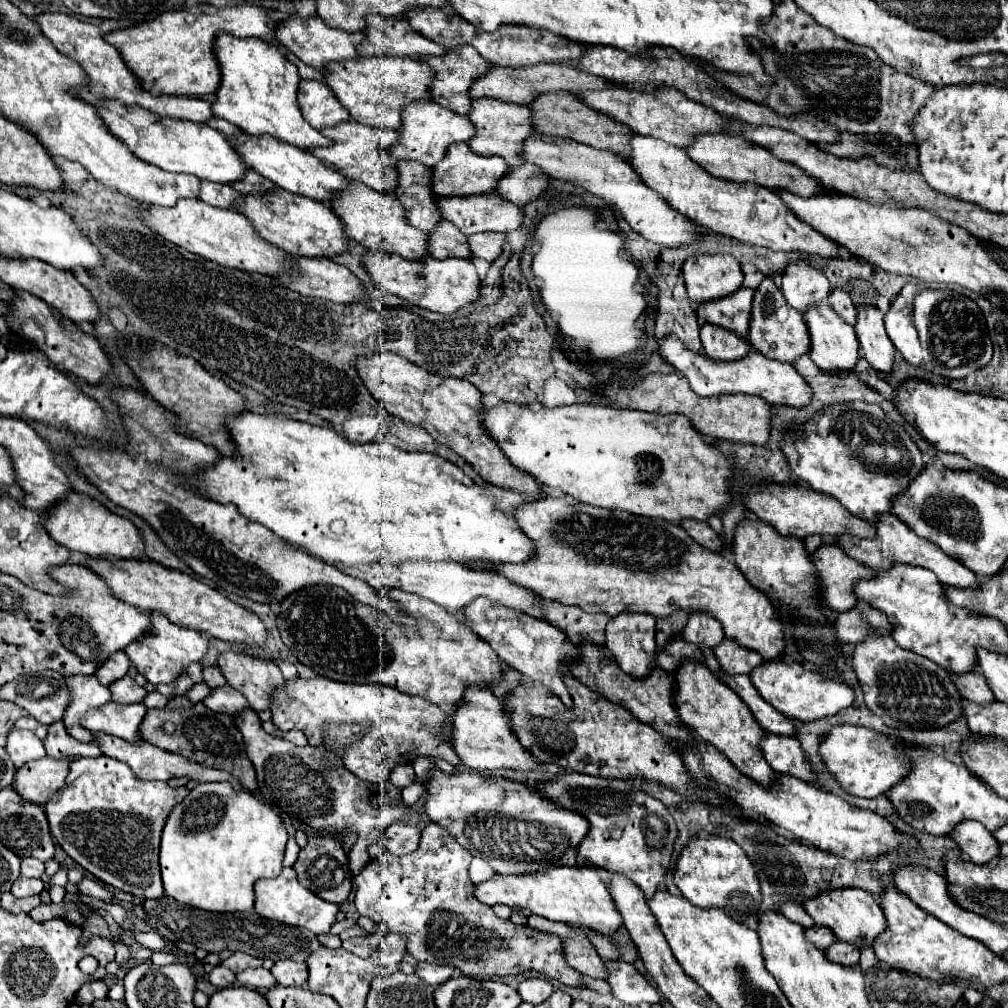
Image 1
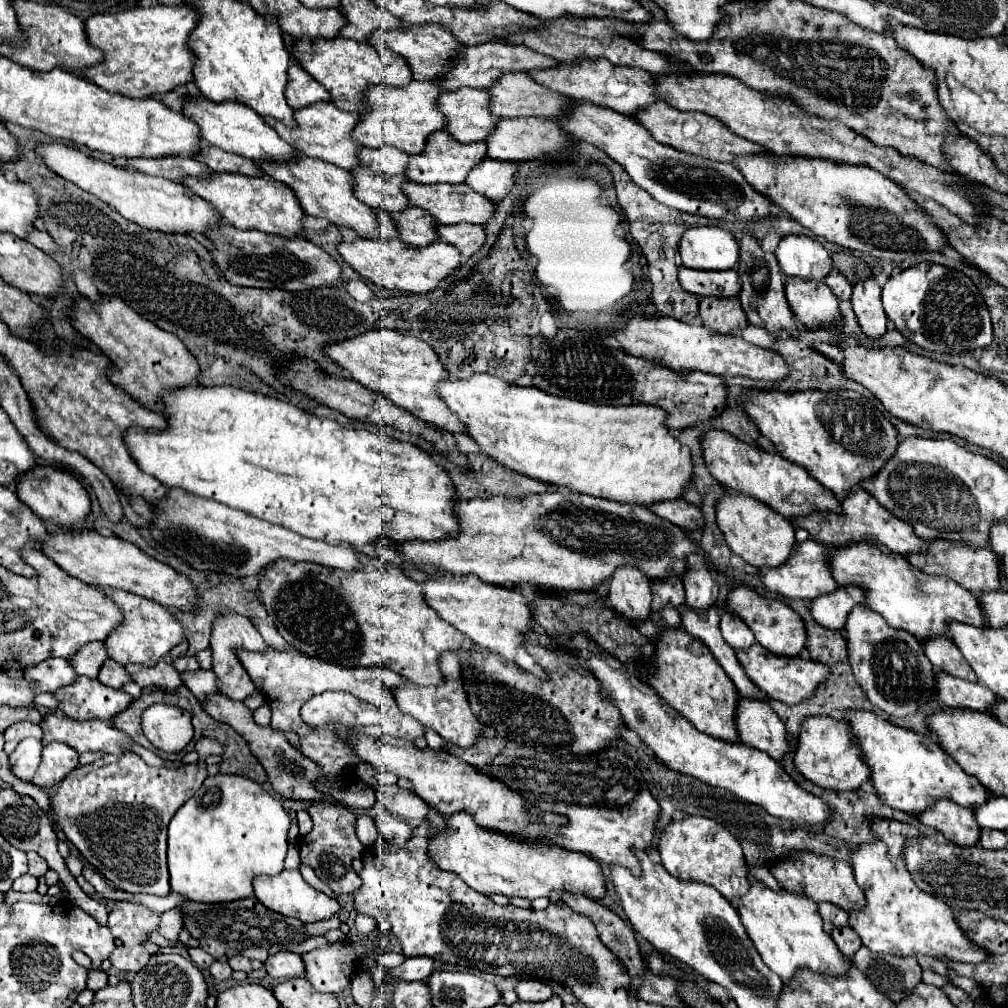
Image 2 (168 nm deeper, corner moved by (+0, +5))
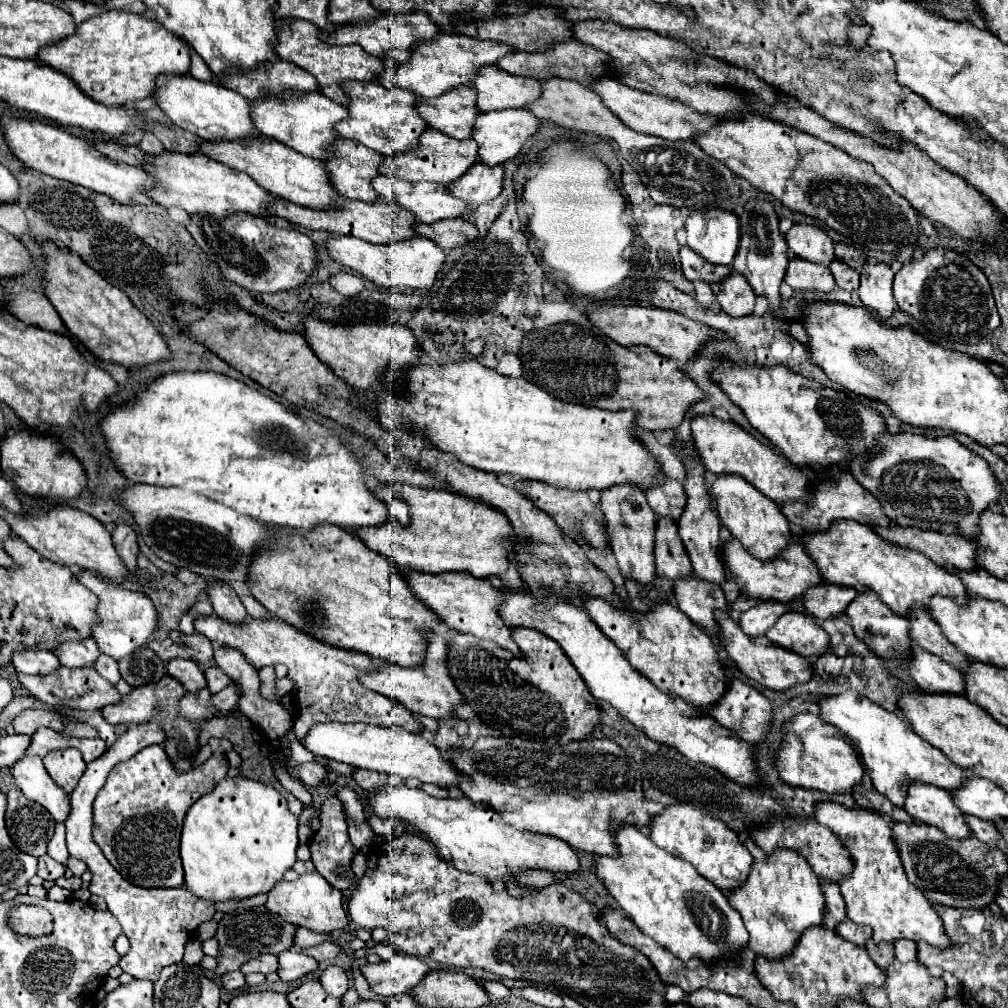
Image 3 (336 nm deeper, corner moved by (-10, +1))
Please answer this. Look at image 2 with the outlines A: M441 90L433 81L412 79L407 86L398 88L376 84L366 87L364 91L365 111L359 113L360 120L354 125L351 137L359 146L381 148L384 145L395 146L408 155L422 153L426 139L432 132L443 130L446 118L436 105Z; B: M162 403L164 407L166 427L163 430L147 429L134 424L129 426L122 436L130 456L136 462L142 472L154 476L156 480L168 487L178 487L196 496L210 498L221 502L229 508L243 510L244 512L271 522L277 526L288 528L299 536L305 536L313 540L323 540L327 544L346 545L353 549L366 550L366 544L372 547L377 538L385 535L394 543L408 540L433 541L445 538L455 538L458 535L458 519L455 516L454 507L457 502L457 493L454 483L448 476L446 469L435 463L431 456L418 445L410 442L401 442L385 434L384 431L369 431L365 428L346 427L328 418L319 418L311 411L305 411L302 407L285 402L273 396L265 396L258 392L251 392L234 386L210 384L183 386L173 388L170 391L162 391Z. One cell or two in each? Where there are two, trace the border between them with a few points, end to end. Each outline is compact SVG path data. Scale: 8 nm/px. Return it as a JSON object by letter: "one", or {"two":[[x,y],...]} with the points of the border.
{"A":"one","B":"one"}

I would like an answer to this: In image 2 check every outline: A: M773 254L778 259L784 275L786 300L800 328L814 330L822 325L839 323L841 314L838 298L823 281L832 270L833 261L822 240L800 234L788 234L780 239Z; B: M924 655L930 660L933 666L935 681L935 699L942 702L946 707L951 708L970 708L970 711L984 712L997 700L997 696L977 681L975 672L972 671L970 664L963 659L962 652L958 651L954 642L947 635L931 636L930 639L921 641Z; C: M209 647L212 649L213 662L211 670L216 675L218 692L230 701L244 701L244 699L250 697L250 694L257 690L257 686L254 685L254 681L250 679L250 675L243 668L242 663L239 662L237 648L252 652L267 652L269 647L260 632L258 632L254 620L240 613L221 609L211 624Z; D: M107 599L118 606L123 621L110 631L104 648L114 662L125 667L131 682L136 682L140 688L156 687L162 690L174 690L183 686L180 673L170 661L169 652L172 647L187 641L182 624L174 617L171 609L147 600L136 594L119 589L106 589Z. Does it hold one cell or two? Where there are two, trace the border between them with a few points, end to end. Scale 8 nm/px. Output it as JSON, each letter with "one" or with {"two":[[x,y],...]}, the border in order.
{"A":{"two":[[784,277],[796,275],[805,279],[820,279],[822,281]]},"B":{"two":[[935,672],[946,671],[957,677],[976,681]]},"C":"one","D":{"two":[[169,660],[160,659],[154,665],[149,666],[143,663],[132,662],[126,667]]}}

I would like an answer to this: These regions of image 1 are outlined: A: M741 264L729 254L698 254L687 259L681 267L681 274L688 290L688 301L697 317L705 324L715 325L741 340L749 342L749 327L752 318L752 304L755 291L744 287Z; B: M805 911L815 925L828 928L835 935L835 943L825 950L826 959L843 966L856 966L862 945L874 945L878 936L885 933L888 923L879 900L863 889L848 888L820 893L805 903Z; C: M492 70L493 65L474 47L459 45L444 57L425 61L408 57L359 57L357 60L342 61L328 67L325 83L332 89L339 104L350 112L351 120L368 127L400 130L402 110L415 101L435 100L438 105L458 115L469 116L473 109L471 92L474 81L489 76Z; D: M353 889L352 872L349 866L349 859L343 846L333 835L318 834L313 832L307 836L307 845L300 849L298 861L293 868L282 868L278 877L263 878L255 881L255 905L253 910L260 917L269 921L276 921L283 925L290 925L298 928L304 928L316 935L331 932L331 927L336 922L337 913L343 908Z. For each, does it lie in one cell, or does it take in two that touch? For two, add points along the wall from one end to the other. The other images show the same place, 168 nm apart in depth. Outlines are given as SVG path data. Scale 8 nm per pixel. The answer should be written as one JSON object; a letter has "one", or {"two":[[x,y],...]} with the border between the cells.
{"A":{"two":[[743,286],[732,295],[706,303],[695,310]]},"B":{"two":[[835,940],[837,939],[844,943],[854,943],[859,947]]},"C":{"two":[[423,61],[434,71],[434,77],[430,86],[433,99]]},"D":{"two":[[293,867],[297,880],[305,888],[321,898],[341,906]]}}

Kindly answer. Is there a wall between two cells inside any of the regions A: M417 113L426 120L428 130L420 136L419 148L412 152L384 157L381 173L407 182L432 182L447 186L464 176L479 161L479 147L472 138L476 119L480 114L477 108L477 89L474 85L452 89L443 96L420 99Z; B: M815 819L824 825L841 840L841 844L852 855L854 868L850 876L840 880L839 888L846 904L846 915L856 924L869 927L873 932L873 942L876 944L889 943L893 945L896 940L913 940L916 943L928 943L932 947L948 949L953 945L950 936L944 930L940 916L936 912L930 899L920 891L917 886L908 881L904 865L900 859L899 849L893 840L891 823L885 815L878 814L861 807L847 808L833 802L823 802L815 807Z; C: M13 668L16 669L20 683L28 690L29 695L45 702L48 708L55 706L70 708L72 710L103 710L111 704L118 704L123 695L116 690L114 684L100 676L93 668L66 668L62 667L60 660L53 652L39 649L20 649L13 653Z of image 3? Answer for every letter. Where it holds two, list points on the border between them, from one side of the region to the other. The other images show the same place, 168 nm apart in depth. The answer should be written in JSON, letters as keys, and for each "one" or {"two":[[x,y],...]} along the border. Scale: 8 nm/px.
{"A":{"two":[[429,127],[431,126],[457,139],[471,138]]},"B":"one","C":{"two":[[61,667],[51,673],[41,675],[17,673]]}}

